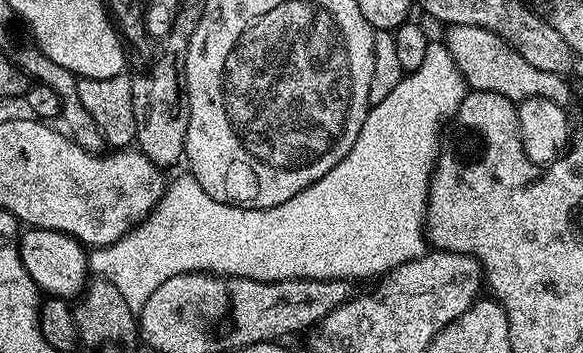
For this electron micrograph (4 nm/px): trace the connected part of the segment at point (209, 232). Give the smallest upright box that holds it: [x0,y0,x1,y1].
[88,41,467,313]

